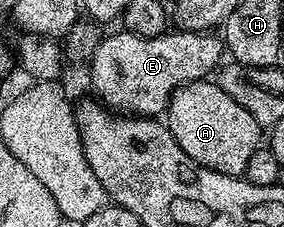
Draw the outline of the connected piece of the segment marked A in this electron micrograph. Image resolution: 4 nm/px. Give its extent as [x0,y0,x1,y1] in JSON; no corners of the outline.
[166,80,262,175]

